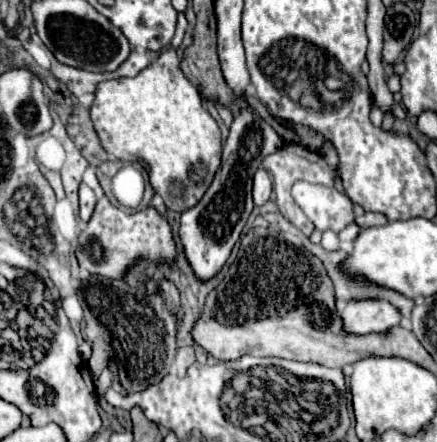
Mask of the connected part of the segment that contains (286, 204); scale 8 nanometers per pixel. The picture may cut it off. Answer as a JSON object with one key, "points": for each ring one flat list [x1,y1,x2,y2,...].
{"points":[[285,144,281,146,277,152,269,154,265,160,263,160,263,168,267,172,273,174,273,190,275,190,275,202,281,210,281,214,291,222,295,224,305,236,311,236,313,232,313,224,307,220,305,214,301,214,301,208,295,204,293,196,291,196,291,186,297,182,297,180,305,180,305,182,313,182,313,184,323,184,323,186,333,186,333,172,329,170,327,162,323,160,323,156,319,152,311,152,299,144]]}

